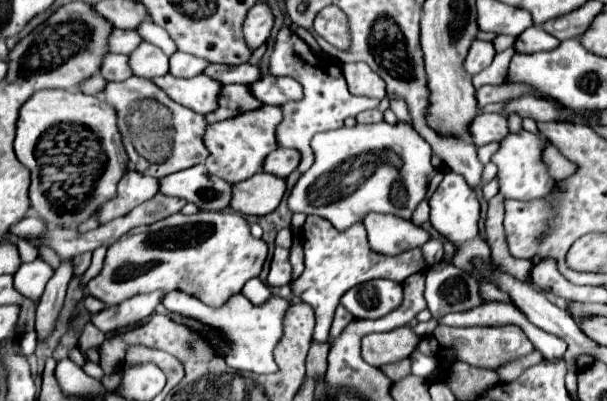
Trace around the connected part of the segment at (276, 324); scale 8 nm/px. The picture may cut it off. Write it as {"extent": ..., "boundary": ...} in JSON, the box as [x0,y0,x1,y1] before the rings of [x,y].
{"extent":[162,291,288,373],"boundary":[[[176,291],[176,293],[168,293],[162,303],[170,311],[176,311],[186,317],[194,317],[210,327],[220,329],[226,335],[226,339],[230,341],[230,349],[226,351],[226,363],[230,367],[234,367],[238,371],[252,371],[252,373],[276,372],[273,350],[278,337],[282,335],[282,315],[288,309],[286,299],[272,295],[264,305],[252,305],[248,299],[244,299],[240,293],[236,293],[236,297],[230,297],[224,307],[212,309],[212,307],[196,301],[196,297],[188,297],[186,293]]]}

